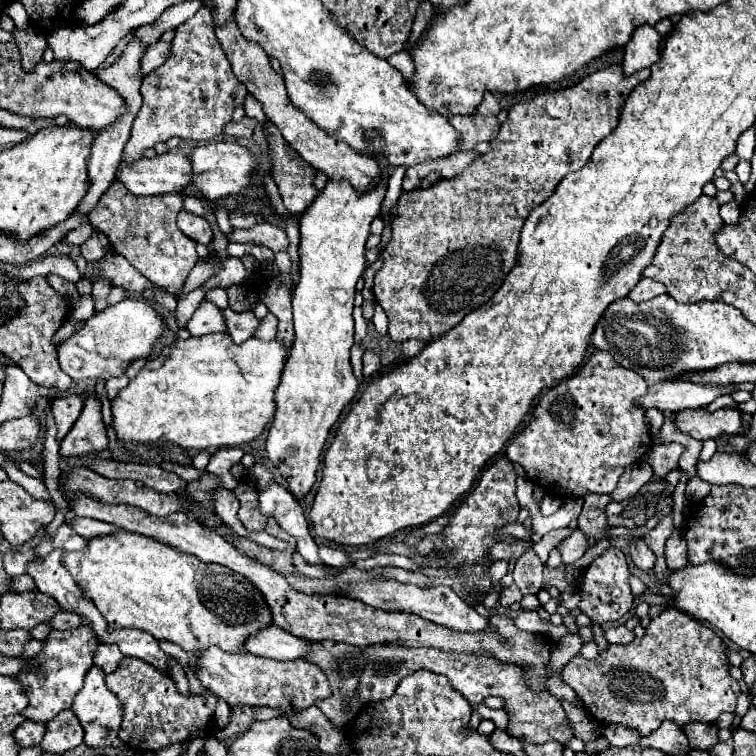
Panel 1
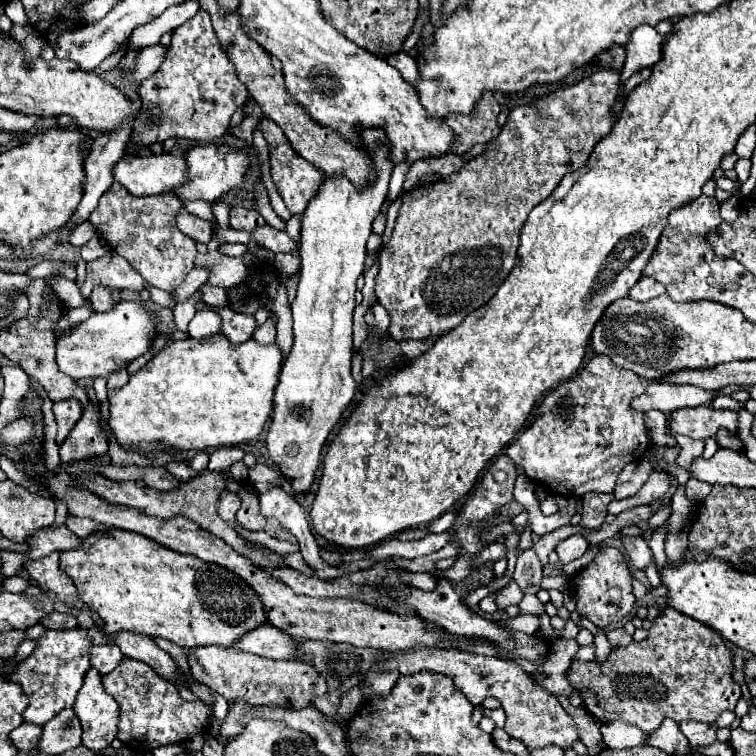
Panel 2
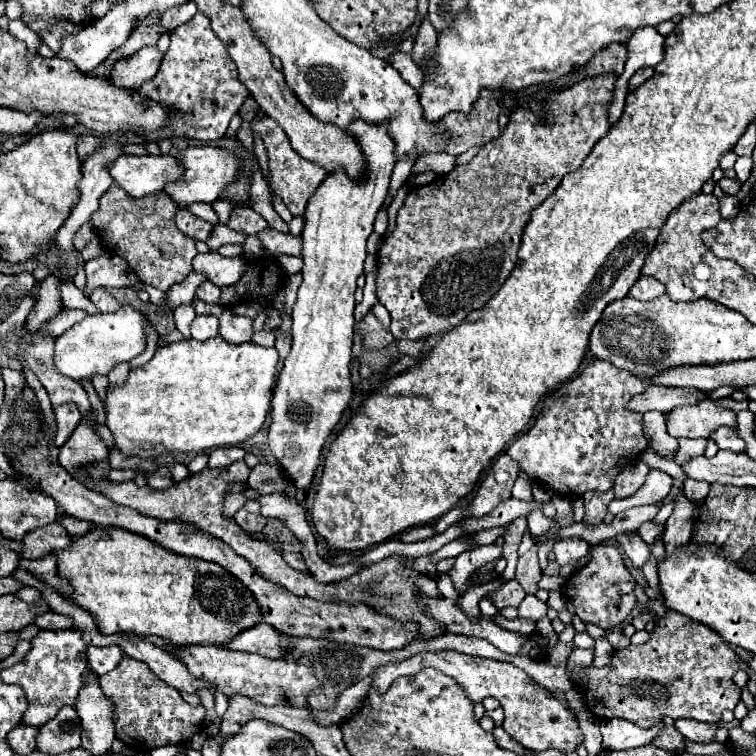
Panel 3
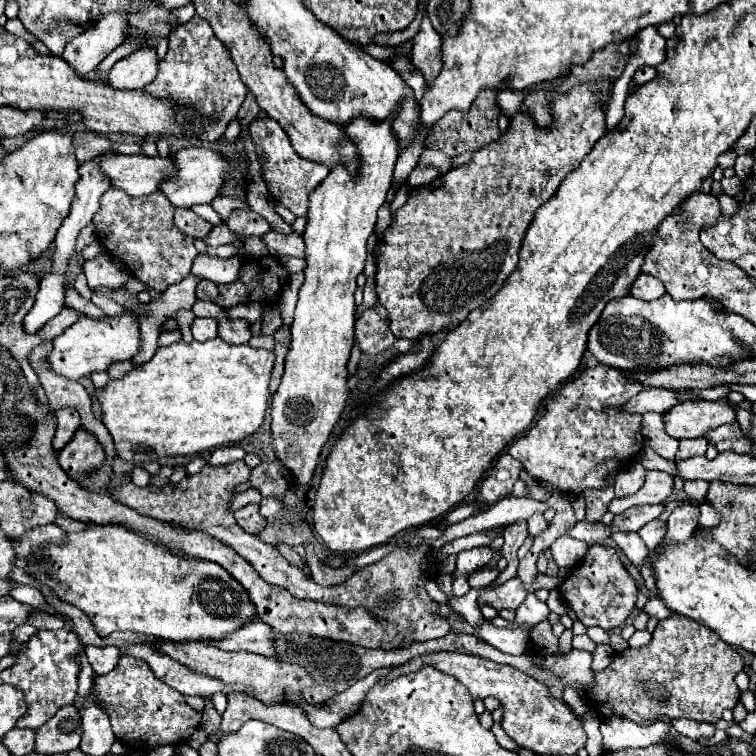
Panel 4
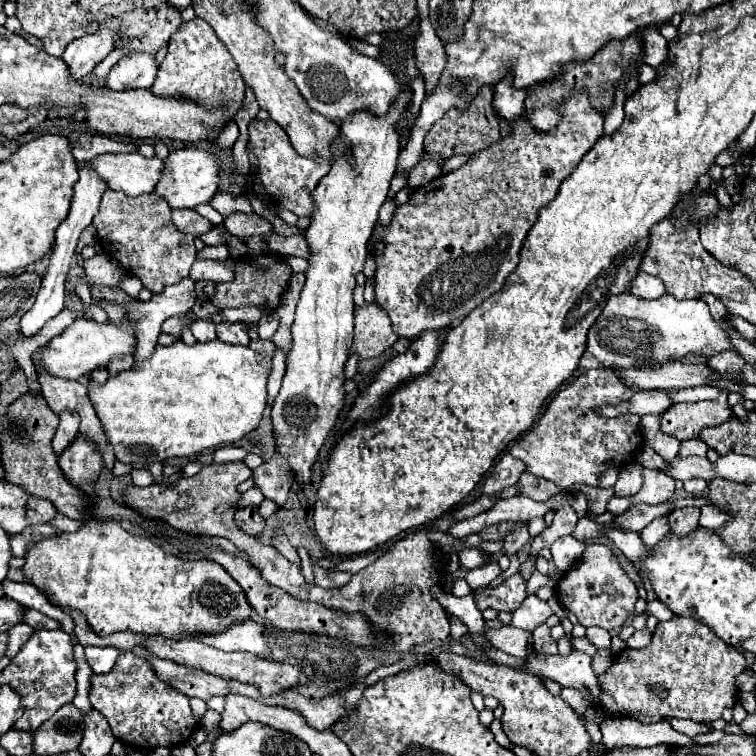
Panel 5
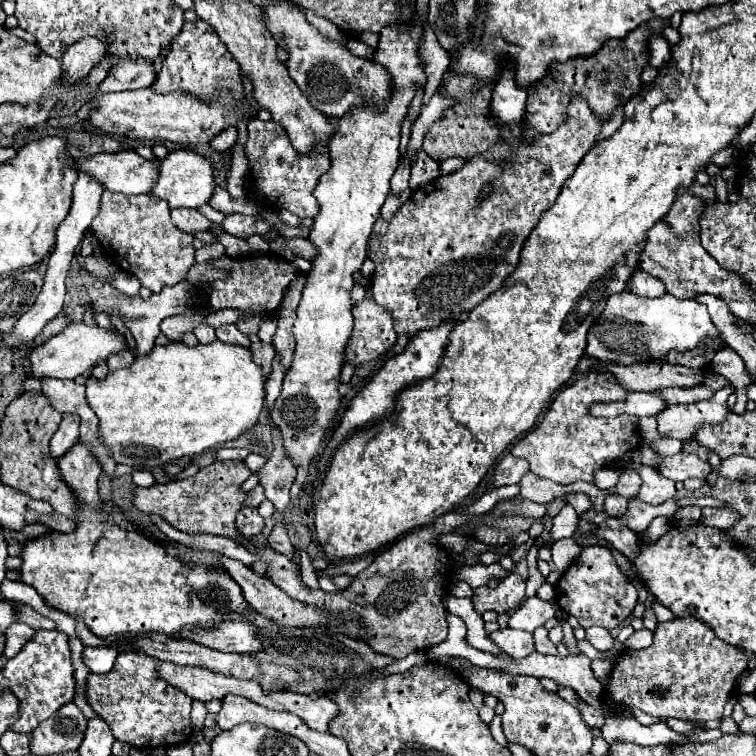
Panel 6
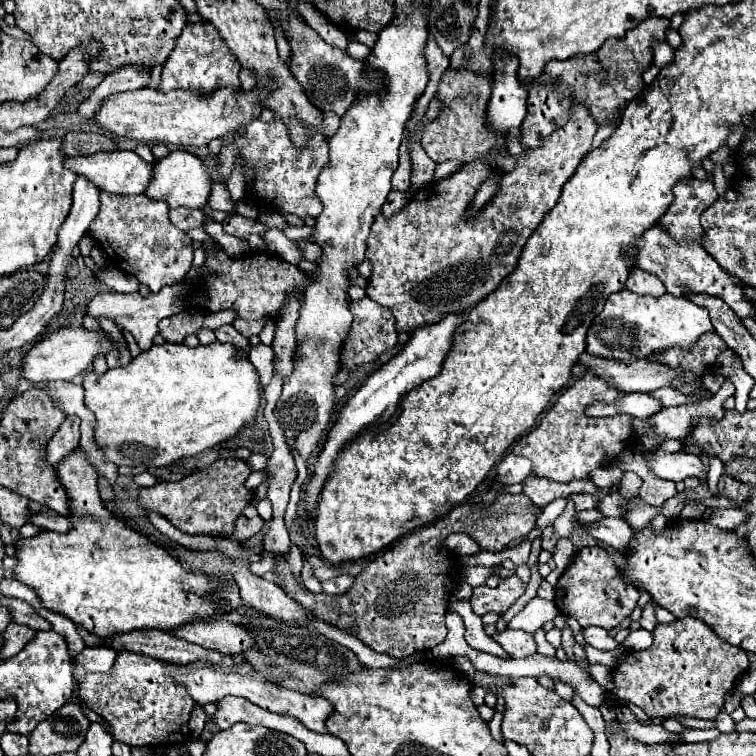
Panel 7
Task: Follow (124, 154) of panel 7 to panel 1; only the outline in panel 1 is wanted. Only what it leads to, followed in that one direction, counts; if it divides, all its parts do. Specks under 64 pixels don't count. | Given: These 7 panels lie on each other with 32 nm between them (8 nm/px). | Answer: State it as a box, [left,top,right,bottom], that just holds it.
[118,152,192,196]

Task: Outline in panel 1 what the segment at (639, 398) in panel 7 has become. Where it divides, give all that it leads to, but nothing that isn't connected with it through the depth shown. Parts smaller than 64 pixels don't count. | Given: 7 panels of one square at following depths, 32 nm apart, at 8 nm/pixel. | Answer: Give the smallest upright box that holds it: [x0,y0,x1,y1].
[640,380,734,412]

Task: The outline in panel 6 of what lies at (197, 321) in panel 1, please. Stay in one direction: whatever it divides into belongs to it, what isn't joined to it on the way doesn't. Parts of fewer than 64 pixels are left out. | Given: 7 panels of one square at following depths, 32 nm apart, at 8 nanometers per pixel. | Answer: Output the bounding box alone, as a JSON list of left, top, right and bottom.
[194,324,216,344]

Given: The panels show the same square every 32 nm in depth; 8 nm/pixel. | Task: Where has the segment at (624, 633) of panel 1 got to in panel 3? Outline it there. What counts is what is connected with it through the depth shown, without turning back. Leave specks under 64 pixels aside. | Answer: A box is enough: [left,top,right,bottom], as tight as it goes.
[606,630,630,650]

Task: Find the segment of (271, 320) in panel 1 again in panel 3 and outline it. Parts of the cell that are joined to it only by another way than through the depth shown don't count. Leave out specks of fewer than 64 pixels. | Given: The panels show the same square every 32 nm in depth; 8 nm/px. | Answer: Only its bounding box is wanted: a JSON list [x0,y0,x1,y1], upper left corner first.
[252,328,276,346]

